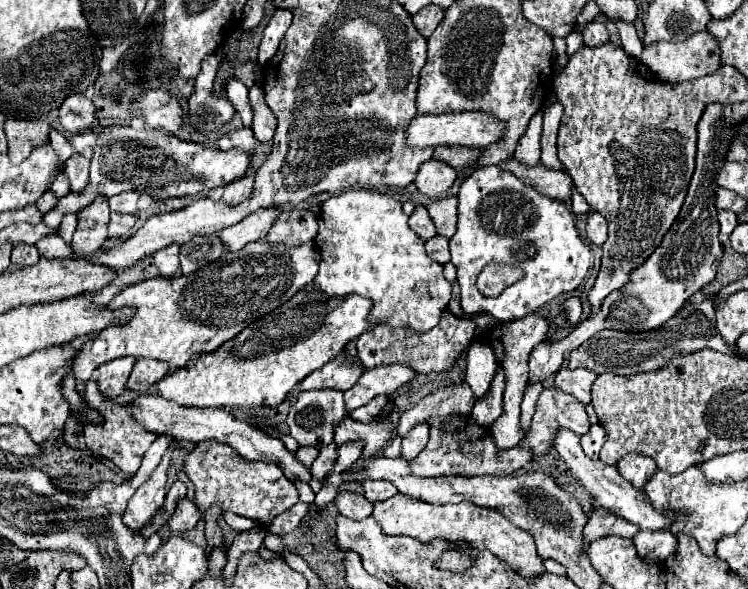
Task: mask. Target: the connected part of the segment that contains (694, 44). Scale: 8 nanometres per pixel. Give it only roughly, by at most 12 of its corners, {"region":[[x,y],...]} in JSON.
{"region":[[708,32],[644,46],[640,60],[664,82],[720,68]]}

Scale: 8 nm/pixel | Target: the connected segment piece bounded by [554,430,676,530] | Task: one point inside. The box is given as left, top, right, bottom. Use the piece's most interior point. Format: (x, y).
(611, 490)

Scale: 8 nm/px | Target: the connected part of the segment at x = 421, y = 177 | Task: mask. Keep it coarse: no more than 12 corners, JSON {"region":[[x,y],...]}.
{"region":[[446,162],[420,166],[416,186],[424,196],[444,194],[458,178]]}

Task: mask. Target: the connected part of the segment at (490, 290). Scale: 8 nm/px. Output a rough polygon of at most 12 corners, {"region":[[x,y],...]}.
{"region":[[490,264],[478,276],[484,296],[522,280],[522,268]]}

